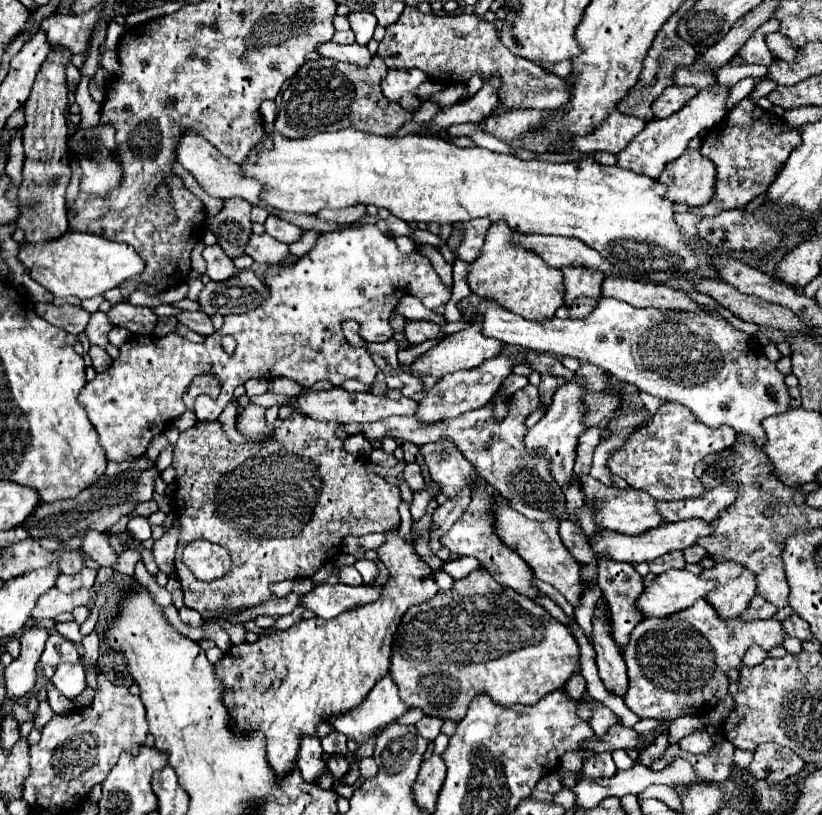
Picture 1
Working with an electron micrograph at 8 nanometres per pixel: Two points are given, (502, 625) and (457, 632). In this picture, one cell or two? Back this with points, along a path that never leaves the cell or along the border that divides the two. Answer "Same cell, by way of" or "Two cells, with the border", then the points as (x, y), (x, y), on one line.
Same cell, by way of (485, 618)

